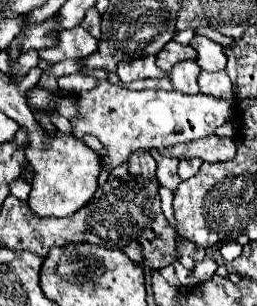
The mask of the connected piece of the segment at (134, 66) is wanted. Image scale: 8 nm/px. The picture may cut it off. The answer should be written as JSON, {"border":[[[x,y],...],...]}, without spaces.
{"border":[[[142,57],[142,59],[134,59],[134,61],[122,61],[118,65],[118,77],[122,83],[130,83],[130,81],[138,81],[138,79],[146,79],[146,77],[166,77],[168,73],[158,69],[156,65],[156,57]]]}

